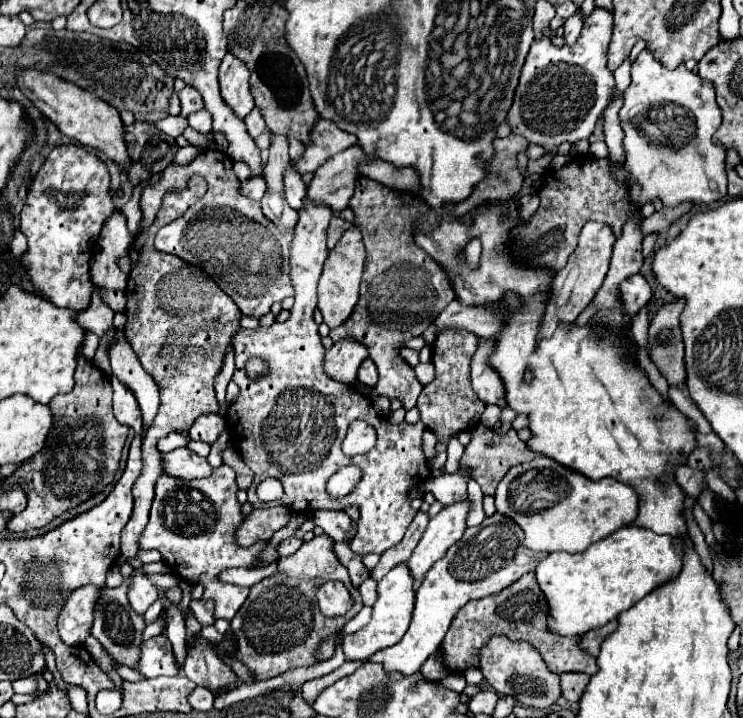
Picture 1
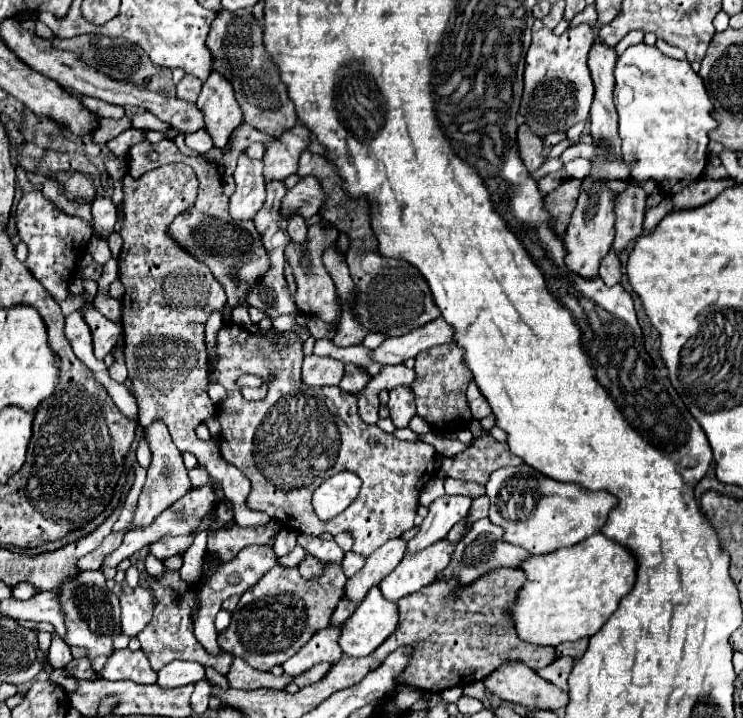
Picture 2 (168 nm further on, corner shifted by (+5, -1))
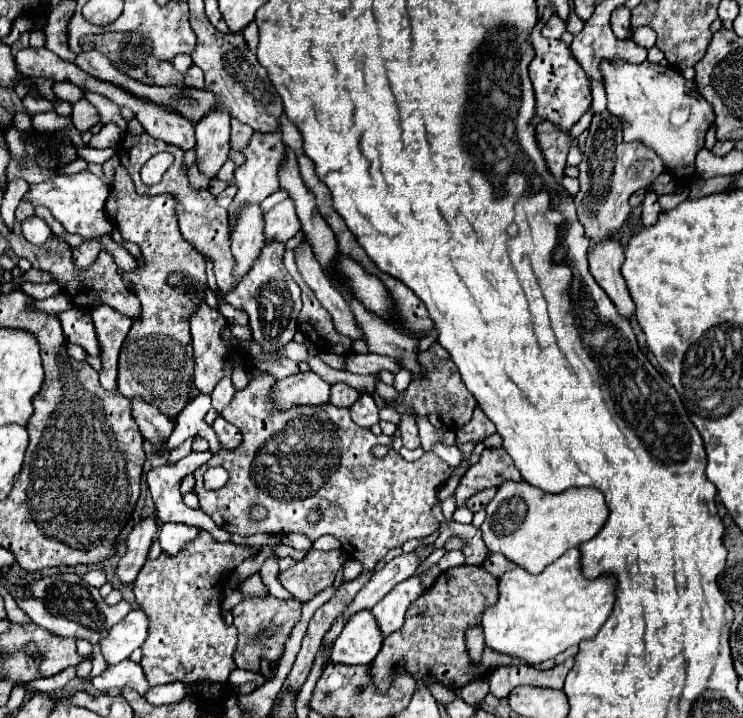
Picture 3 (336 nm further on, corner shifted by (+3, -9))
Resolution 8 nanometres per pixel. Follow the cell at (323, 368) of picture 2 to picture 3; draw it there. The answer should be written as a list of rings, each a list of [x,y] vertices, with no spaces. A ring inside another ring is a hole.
[[[312,371],[298,373],[278,381],[272,387],[270,399],[278,411],[286,411],[288,407],[298,405],[322,405],[330,399],[330,385]]]

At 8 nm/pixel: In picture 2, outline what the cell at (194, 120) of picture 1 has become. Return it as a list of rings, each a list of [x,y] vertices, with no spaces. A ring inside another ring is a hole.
[[[200,129],[200,131],[194,131],[194,133],[186,135],[186,145],[192,151],[196,151],[198,155],[204,155],[204,153],[208,153],[214,147],[214,143],[212,143],[210,135],[206,133],[206,129]]]

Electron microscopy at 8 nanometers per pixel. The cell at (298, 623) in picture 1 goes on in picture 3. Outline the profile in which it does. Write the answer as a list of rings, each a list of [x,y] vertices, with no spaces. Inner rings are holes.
[[[274,595],[268,597],[248,597],[242,603],[238,603],[232,609],[234,627],[238,629],[238,645],[234,663],[238,669],[244,671],[260,671],[260,657],[264,657],[270,663],[278,663],[284,653],[284,643],[294,629],[294,625],[300,621],[300,601],[282,601]]]

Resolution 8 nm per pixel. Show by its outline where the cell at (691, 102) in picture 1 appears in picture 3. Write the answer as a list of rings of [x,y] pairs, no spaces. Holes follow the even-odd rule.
[[[620,59],[600,61],[600,75],[608,97],[608,111],[624,123],[624,139],[642,141],[654,149],[654,153],[664,161],[664,167],[680,183],[688,181],[694,175],[696,153],[704,147],[706,131],[714,121],[714,111],[706,99],[700,97],[694,81],[686,81],[670,65],[662,67],[650,61],[632,65]]]

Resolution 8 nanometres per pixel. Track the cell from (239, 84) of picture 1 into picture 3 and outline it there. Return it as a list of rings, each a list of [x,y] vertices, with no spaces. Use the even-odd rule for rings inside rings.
[[[224,107],[212,109],[196,123],[196,165],[198,171],[214,179],[226,163],[230,151],[230,115]]]

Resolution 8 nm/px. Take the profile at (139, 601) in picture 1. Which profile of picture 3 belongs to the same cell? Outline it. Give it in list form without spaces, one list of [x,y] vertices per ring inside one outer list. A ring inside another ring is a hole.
[[[134,609],[100,641],[102,657],[106,659],[108,665],[120,663],[128,659],[130,653],[146,641],[146,635],[148,635],[148,617],[140,609]]]

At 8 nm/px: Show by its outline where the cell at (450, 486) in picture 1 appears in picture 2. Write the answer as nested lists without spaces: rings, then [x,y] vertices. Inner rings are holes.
[[[444,495],[432,501],[432,505],[428,507],[428,515],[420,525],[420,531],[414,539],[408,541],[408,549],[406,551],[420,551],[428,545],[432,545],[434,541],[442,539],[454,523],[462,521],[468,513],[472,505],[470,497],[462,497],[462,495]]]

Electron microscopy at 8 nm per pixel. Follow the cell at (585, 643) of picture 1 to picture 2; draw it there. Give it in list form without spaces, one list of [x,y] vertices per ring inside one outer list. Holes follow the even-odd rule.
[[[580,639],[578,643],[562,643],[562,645],[558,645],[556,653],[572,657],[572,659],[580,659],[584,649],[586,649],[586,639]]]

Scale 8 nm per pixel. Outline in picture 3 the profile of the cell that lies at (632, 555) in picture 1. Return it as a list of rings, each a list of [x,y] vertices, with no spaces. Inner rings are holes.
[[[570,549],[558,561],[548,565],[546,571],[542,571],[540,575],[530,575],[522,567],[514,567],[498,579],[498,601],[492,607],[486,607],[482,615],[484,645],[500,655],[510,655],[536,667],[546,659],[554,659],[568,647],[578,645],[584,639],[592,639],[604,625],[604,619],[608,619],[608,615],[612,613],[612,605],[614,581],[610,577],[600,577],[592,581],[584,579],[580,569],[580,551]]]

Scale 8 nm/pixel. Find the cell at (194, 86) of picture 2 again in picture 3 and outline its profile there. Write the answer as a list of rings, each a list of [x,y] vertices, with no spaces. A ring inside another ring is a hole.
[[[192,65],[192,67],[186,71],[186,75],[184,75],[184,83],[186,83],[188,87],[204,89],[204,73],[200,71],[200,67]]]

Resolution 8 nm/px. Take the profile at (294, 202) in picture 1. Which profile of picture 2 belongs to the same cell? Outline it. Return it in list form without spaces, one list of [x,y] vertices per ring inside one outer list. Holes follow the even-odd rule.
[[[292,215],[290,221],[288,221],[288,235],[292,237],[292,241],[296,243],[302,243],[306,239],[306,219],[302,219],[300,215]]]

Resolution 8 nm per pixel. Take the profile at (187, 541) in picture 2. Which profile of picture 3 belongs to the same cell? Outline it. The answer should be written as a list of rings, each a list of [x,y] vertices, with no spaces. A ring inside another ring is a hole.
[[[162,523],[158,541],[162,549],[170,555],[176,555],[184,545],[188,545],[188,539],[196,537],[196,527],[184,525],[184,523]]]

